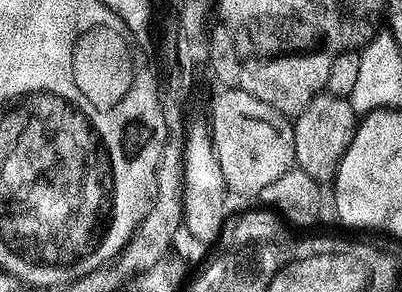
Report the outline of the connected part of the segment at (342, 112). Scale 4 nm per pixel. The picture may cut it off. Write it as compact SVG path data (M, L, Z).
M321 92L314 100L310 100L307 108L295 115L292 127L298 169L306 172L306 176L314 176L316 182L331 183L336 177L340 161L354 140L357 125L358 116L349 99Z

